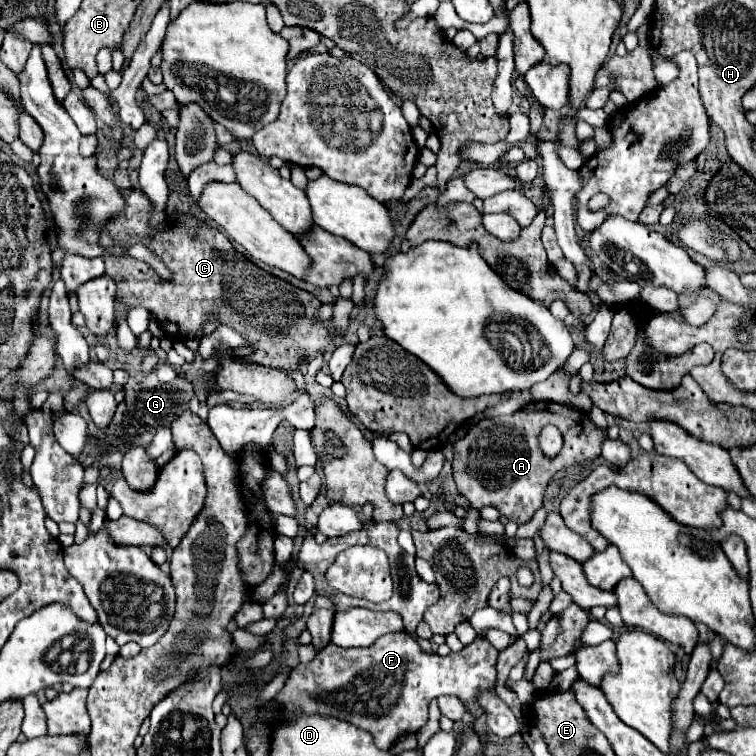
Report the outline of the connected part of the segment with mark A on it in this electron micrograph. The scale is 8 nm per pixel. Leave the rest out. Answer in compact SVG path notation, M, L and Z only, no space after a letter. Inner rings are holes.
M533 402L511 416L483 418L453 444L453 478L457 492L477 510L495 506L509 520L523 524L541 508L549 480L575 464L587 464L601 456L605 438L607 434L585 412L557 402ZM547 424L557 426L563 434L563 448L555 458L545 456L539 448L539 434Z

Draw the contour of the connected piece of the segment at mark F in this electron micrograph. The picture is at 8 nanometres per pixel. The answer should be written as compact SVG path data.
M391 632L381 636L369 648L339 648L335 644L327 644L309 664L299 664L291 670L285 688L275 696L277 702L285 706L287 712L319 712L325 716L335 716L355 724L373 734L375 744L381 750L391 750L403 736L419 732L429 720L429 702L441 694L461 696L467 704L467 710L479 718L483 710L473 702L477 688L491 688L497 676L497 656L499 650L487 638L475 638L459 652L451 652L449 656L427 654L421 650L417 640L409 632Z

